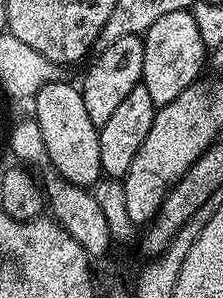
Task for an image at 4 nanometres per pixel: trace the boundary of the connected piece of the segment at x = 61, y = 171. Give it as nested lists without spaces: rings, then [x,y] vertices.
[[[58,81],[43,85],[32,100],[35,118],[43,133],[45,148],[49,154],[49,163],[56,174],[75,186],[92,188],[97,178],[102,178],[103,172],[99,161],[99,128],[93,124],[87,108],[83,106],[83,97],[76,86],[66,81]]]

